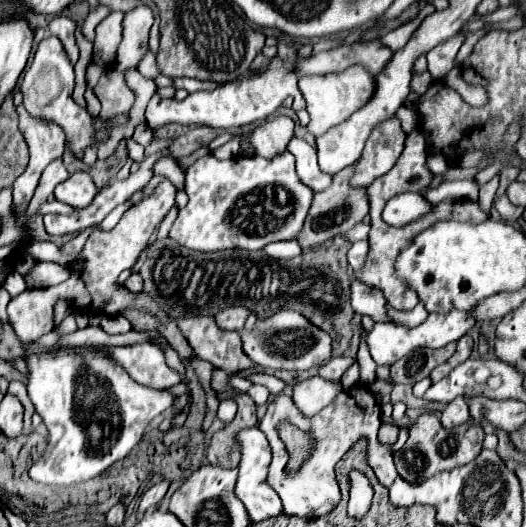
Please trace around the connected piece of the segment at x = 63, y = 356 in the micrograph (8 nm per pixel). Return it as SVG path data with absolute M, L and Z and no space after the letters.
M68 350L46 352L42 356L28 356L26 364L30 368L26 384L28 396L48 428L48 446L38 462L30 466L30 478L44 486L72 486L100 476L108 466L128 456L128 452L142 440L146 426L178 398L172 392L158 392L136 384L106 352L100 350L88 354L72 354Z

